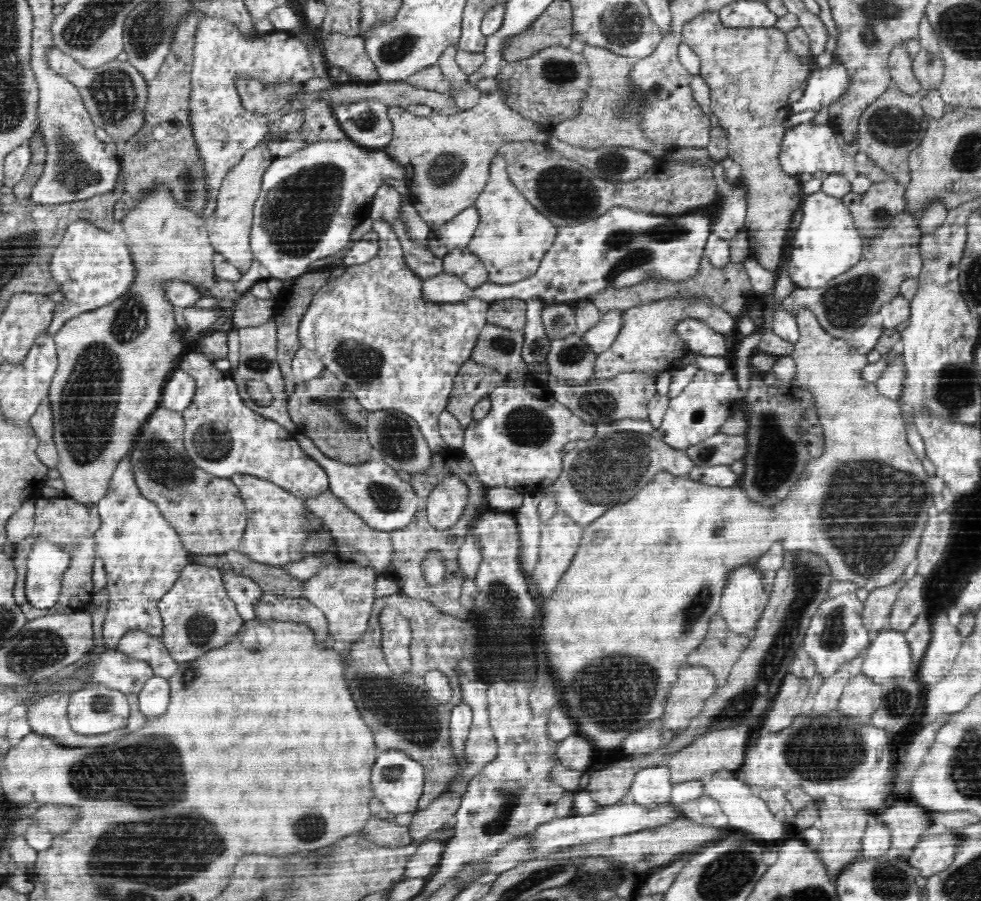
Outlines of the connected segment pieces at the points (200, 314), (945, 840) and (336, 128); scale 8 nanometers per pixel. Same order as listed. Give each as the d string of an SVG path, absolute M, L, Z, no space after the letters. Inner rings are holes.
M188 306L184 307L182 312L187 322L187 327L179 335L182 336L184 343L190 343L199 338L202 331L209 329L222 316L228 316L229 320L232 319L230 308L214 307L202 309Z
M950 830L940 836L928 836L918 842L917 846L907 854L910 866L920 870L924 878L934 876L946 870L956 856L960 842L964 838L956 838Z
M316 100L303 111L305 120L299 137L307 143L347 139L339 122L332 116L331 105L325 100Z

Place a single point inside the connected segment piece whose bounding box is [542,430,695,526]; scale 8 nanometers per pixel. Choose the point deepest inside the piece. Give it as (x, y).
(597, 474)

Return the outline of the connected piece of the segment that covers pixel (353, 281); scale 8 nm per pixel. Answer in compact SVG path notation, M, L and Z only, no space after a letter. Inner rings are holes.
M372 220L372 230L379 234L378 256L363 265L347 266L343 274L316 292L300 320L299 342L318 356L325 370L344 382L366 412L395 409L410 416L418 423L430 450L440 452L446 445L438 430L440 414L447 409L456 374L470 360L479 334L487 324L490 303L480 298L455 303L424 301L423 280L405 263L401 243L389 222Z

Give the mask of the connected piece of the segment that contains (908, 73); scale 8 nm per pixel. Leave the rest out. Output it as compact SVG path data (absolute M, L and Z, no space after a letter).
M899 43L890 52L888 62L892 83L906 94L916 94L922 90L921 83L914 76L913 61L908 55L906 44Z

